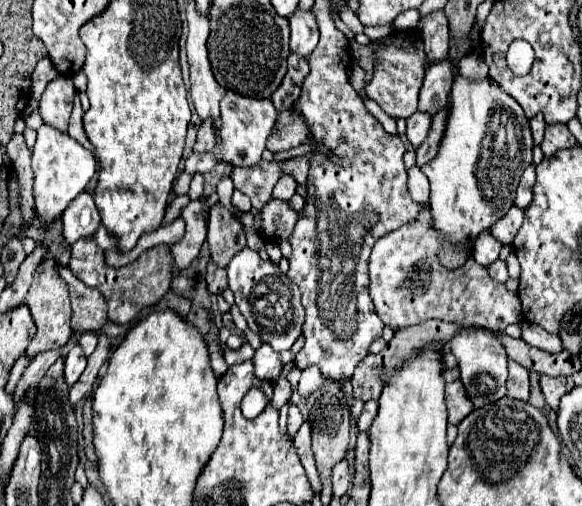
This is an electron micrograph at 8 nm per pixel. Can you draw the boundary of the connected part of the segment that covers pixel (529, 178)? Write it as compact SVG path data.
M529 164L521 176L521 182L519 182L519 188L517 188L517 198L515 198L515 204L525 208L529 206L529 200L531 200L531 192L533 192L533 184L535 184L535 164Z

